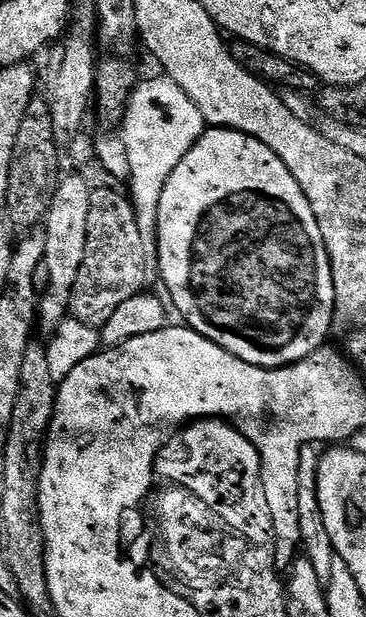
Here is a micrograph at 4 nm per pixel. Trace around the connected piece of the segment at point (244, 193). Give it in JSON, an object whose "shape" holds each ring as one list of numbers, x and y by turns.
{"shape":[[224,127,204,130,203,136,196,141,195,147,189,149,189,153,185,153,181,165,177,165,169,181,165,181,165,193,161,193,157,246,159,248,158,278,163,279,168,293,171,294,170,306,174,310,176,307,183,314,182,322,192,331,201,333,201,337,233,353,233,357,254,367,288,367,291,363,309,357,309,353,313,353,328,342,335,326,335,290,329,253,325,249,325,241,321,237,317,217,313,217,313,205,309,205,309,197,305,197,301,185,297,185,297,177,293,177,293,173,285,169,285,161,281,161,281,157,277,157,277,153,269,149,269,145,245,133,230,131]]}

